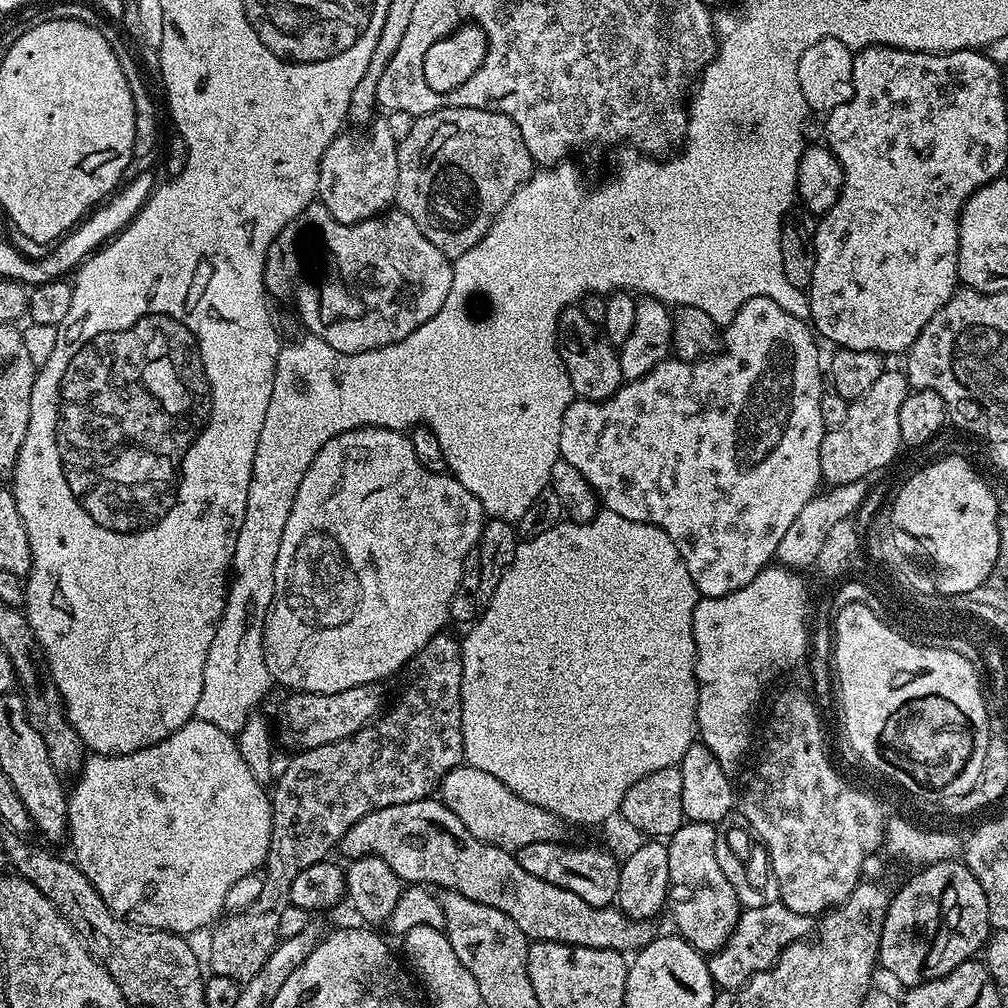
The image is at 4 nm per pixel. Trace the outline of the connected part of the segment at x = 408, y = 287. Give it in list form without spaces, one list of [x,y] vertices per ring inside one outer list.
[[[319,202],[306,206],[304,215],[299,216],[295,224],[284,227],[270,246],[264,267],[264,286],[269,297],[284,300],[288,296],[288,252],[296,248],[296,230],[299,228],[304,228],[305,250],[320,252],[312,264],[312,277],[296,288],[300,320],[311,335],[322,338],[322,342],[334,346],[334,350],[353,356],[402,342],[402,338],[414,334],[418,326],[430,322],[430,318],[442,310],[442,302],[446,302],[446,294],[450,294],[452,261],[430,242],[430,238],[426,238],[426,234],[422,234],[422,230],[418,230],[414,218],[399,210],[388,210],[357,224],[340,224]]]

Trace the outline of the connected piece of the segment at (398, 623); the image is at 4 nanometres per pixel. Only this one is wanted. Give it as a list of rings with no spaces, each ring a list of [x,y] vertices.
[[[355,428],[326,442],[326,446],[318,450],[314,462],[310,462],[302,486],[298,486],[294,506],[286,518],[286,530],[282,530],[282,546],[278,546],[278,558],[274,562],[274,599],[264,623],[264,661],[275,683],[298,692],[338,694],[354,686],[384,682],[407,660],[408,663],[415,661],[426,644],[445,627],[443,624],[449,623],[450,598],[454,598],[454,590],[458,590],[466,558],[479,544],[485,523],[486,513],[478,498],[474,498],[455,476],[424,468],[404,432],[392,428]]]

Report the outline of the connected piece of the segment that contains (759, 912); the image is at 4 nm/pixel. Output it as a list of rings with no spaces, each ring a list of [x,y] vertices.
[[[760,902],[756,908],[745,907],[730,938],[717,952],[707,957],[713,984],[724,990],[740,988],[748,983],[749,978],[754,974],[771,968],[776,963],[781,950],[793,944],[795,940],[805,939],[813,928],[813,917],[794,914],[794,910],[779,902],[773,904]]]

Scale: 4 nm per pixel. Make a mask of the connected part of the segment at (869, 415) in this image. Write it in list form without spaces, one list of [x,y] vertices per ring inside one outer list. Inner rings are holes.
[[[885,369],[877,382],[870,386],[870,390],[860,399],[849,403],[846,418],[842,423],[825,431],[822,447],[819,451],[819,470],[821,479],[830,486],[849,484],[858,480],[871,477],[870,474],[886,467],[902,448],[900,436],[900,406],[907,400],[910,393],[910,385],[907,375],[903,371]]]

